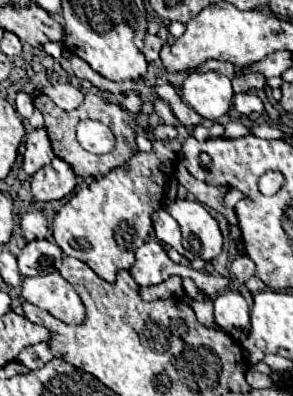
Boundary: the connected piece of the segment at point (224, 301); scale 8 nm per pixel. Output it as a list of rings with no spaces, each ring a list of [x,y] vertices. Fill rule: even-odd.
[[[224,291],[214,299],[214,317],[222,327],[248,327],[250,307],[238,291]]]

